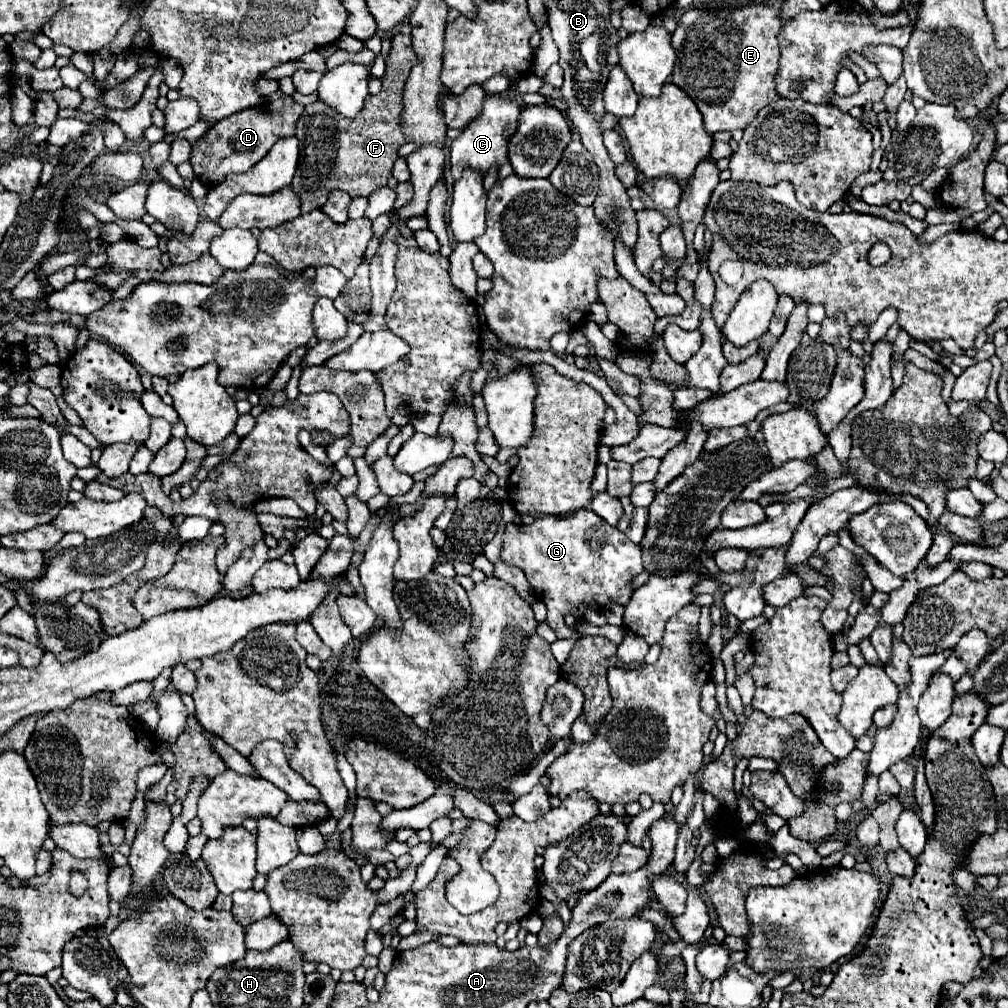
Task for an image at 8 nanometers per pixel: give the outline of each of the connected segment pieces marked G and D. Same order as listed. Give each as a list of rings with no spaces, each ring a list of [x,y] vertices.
[[[588,508],[558,518],[542,516],[534,524],[508,524],[502,560],[526,574],[534,594],[548,608],[546,624],[556,632],[556,638],[570,638],[574,632],[564,624],[566,614],[580,618],[586,610],[600,612],[610,600],[626,606],[632,596],[630,580],[642,572],[640,546],[618,528],[606,526]]]
[[[282,96],[280,100],[270,102],[266,106],[242,110],[238,114],[232,114],[230,118],[220,120],[194,144],[190,164],[194,168],[196,178],[212,186],[220,184],[228,174],[242,174],[250,170],[258,160],[268,154],[268,150],[278,142],[278,138],[294,136],[294,126],[302,110],[304,106],[296,104],[290,96]]]

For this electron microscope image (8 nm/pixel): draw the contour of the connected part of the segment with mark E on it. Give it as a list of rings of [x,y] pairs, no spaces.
[[[754,4],[754,6],[742,6],[742,8],[722,8],[722,10],[698,10],[688,8],[680,22],[684,24],[684,32],[678,38],[676,30],[672,34],[672,46],[676,50],[676,64],[674,64],[674,84],[678,84],[698,106],[698,110],[704,116],[704,128],[708,134],[716,134],[720,130],[744,130],[748,122],[762,110],[762,106],[768,106],[770,102],[780,100],[780,94],[776,92],[776,72],[778,72],[778,58],[780,58],[780,46],[778,46],[778,32],[782,26],[782,16],[778,8]]]

